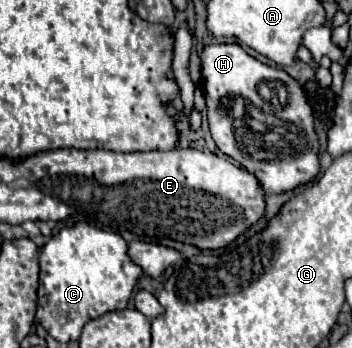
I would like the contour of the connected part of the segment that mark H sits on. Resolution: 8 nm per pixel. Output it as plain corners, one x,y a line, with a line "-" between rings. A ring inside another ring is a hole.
240,44
206,46
202,52
202,76
214,142
226,156
234,158
236,162
240,162
240,166
252,172
262,182
266,194
290,192
302,184
316,180
320,172
320,142
314,130
314,114
308,104
308,96
298,80
294,80
280,68
262,64
260,60
250,56
-
236,96
250,100
264,114
280,120
282,124
272,124
274,128
268,128
268,132
264,134
254,134
246,128
246,136
238,136
228,114
232,108
230,100

